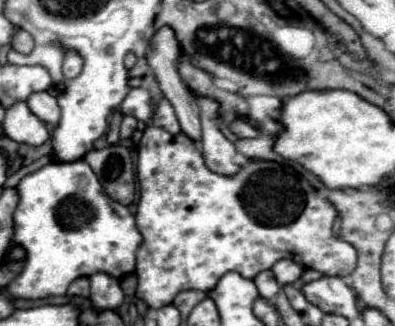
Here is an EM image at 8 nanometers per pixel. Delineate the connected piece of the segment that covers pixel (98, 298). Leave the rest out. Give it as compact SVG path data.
M93 273L91 281L91 301L97 309L117 309L123 303L121 281L107 273Z

